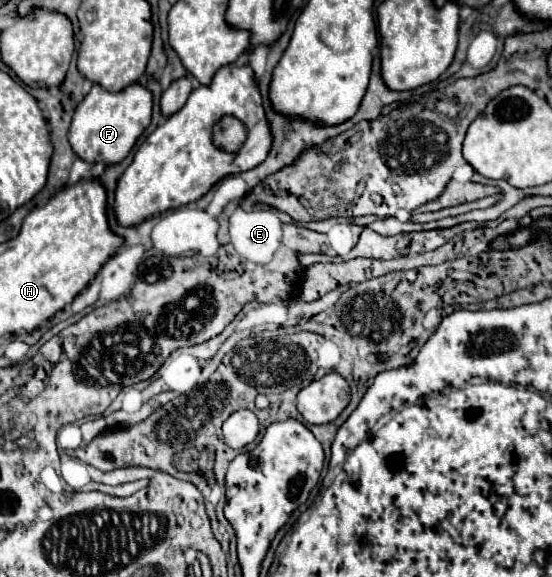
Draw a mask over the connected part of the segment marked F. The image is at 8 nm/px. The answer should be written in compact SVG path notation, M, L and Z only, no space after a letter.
M95 84L91 92L83 98L83 102L75 108L73 122L69 126L69 144L73 152L89 164L97 162L103 162L107 166L119 164L121 160L127 158L137 138L149 126L151 108L153 108L151 92L141 84L127 86L121 92L107 92Z

